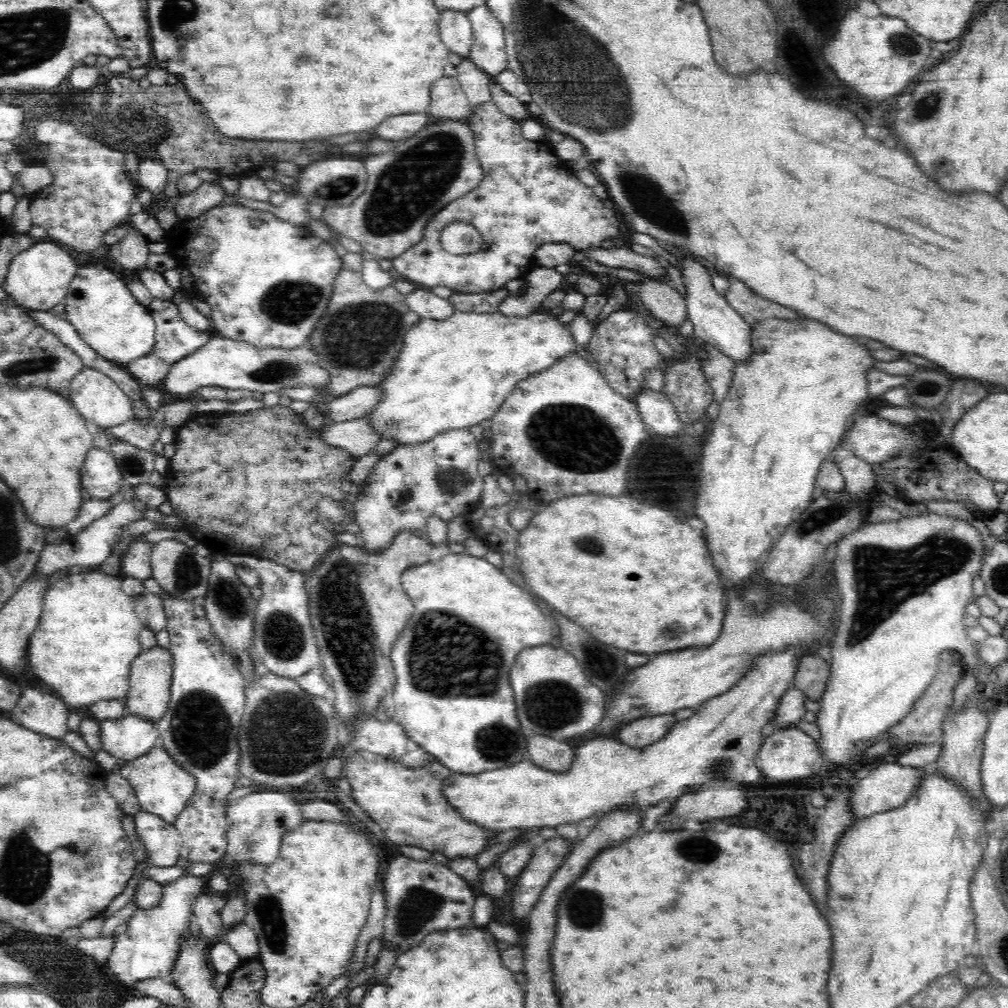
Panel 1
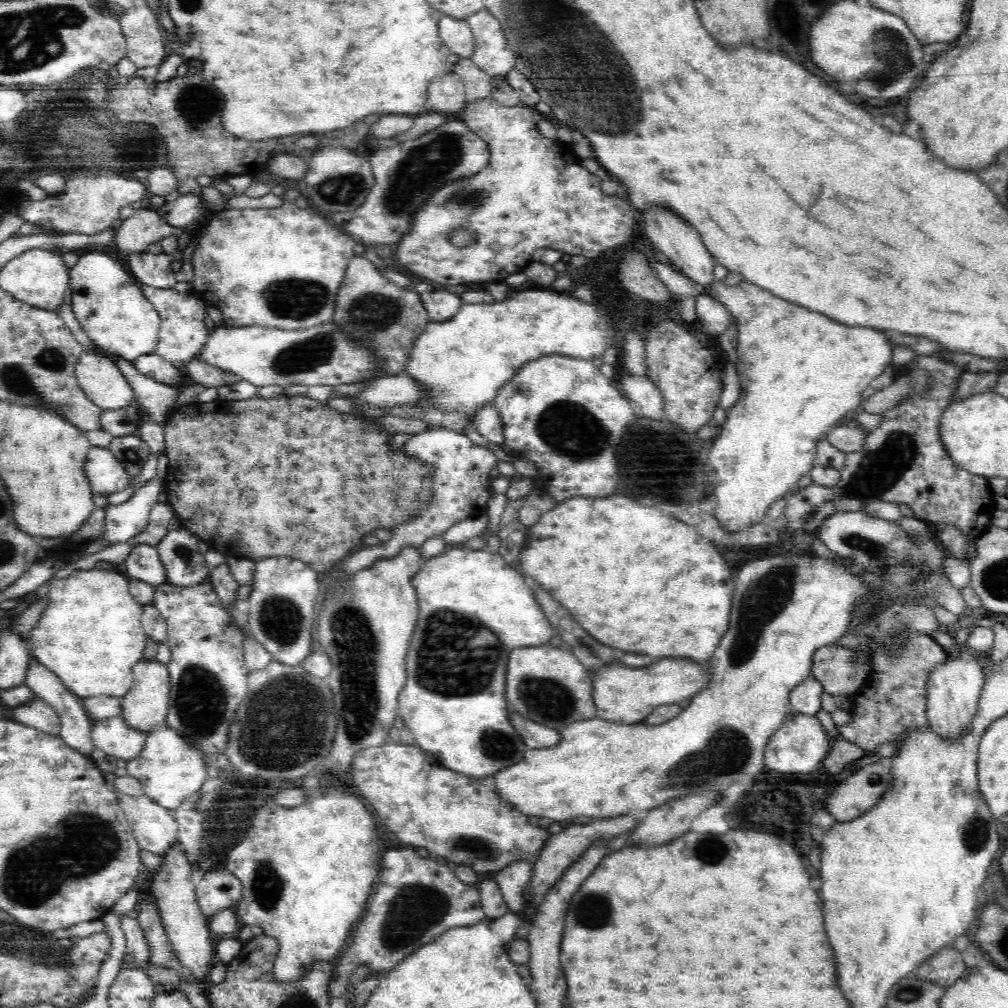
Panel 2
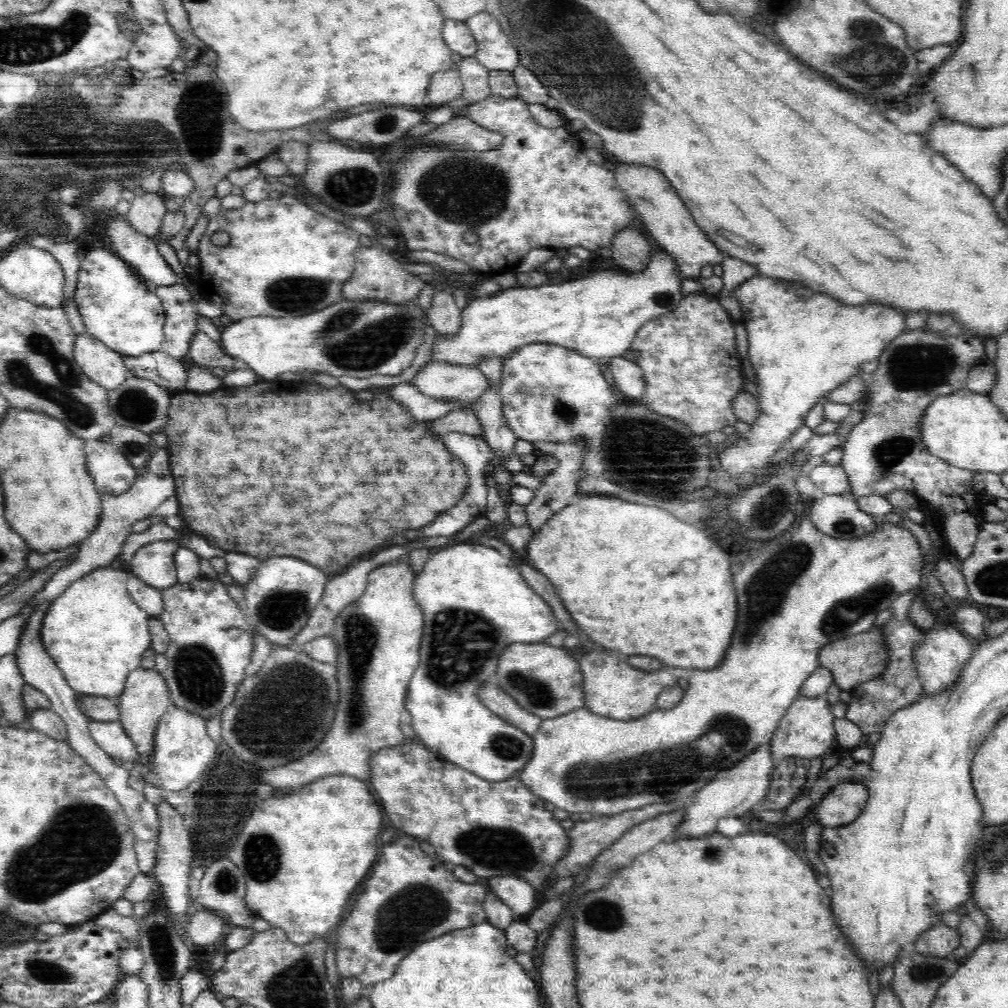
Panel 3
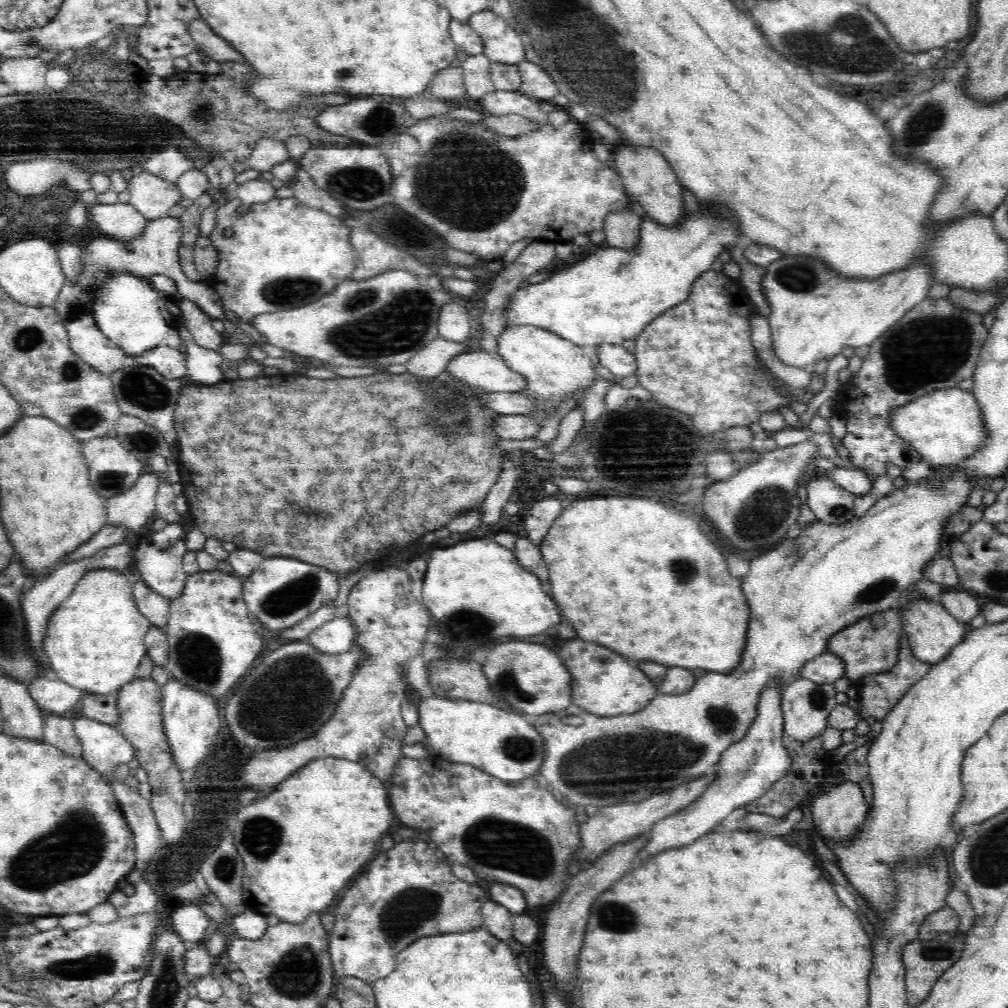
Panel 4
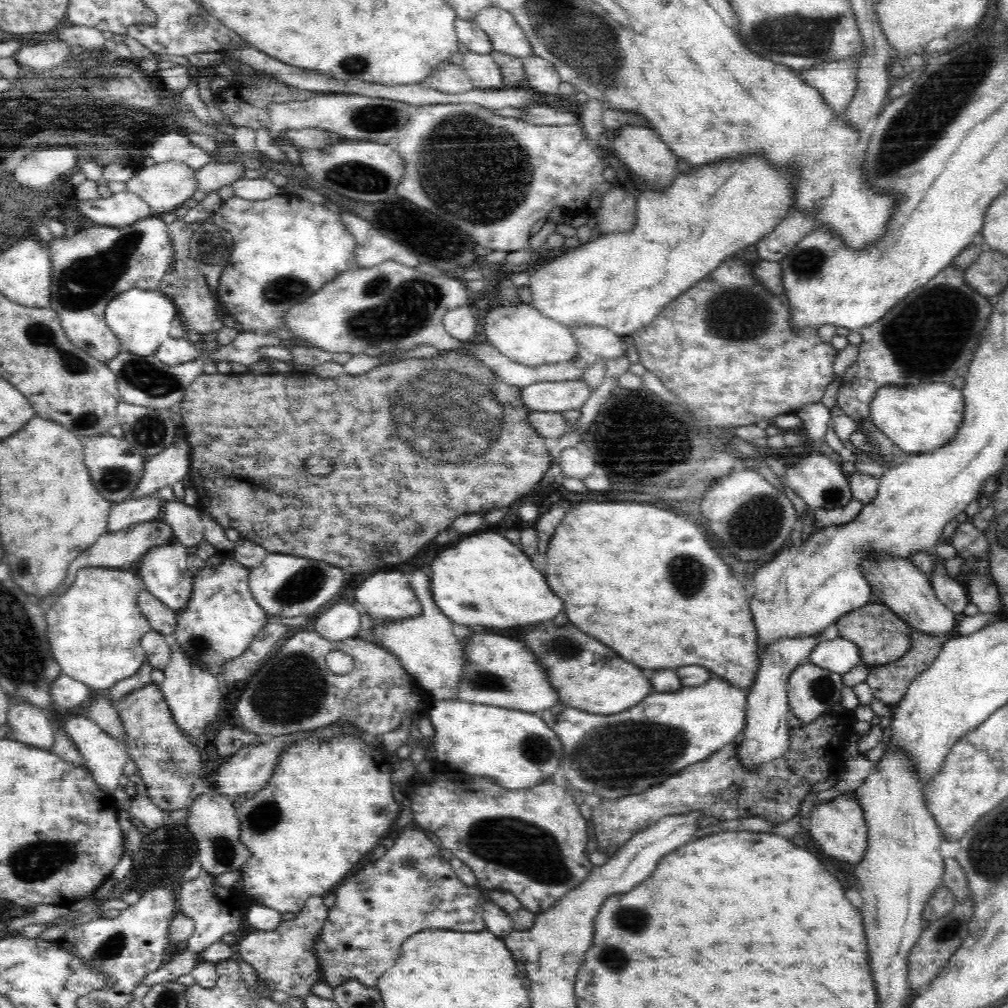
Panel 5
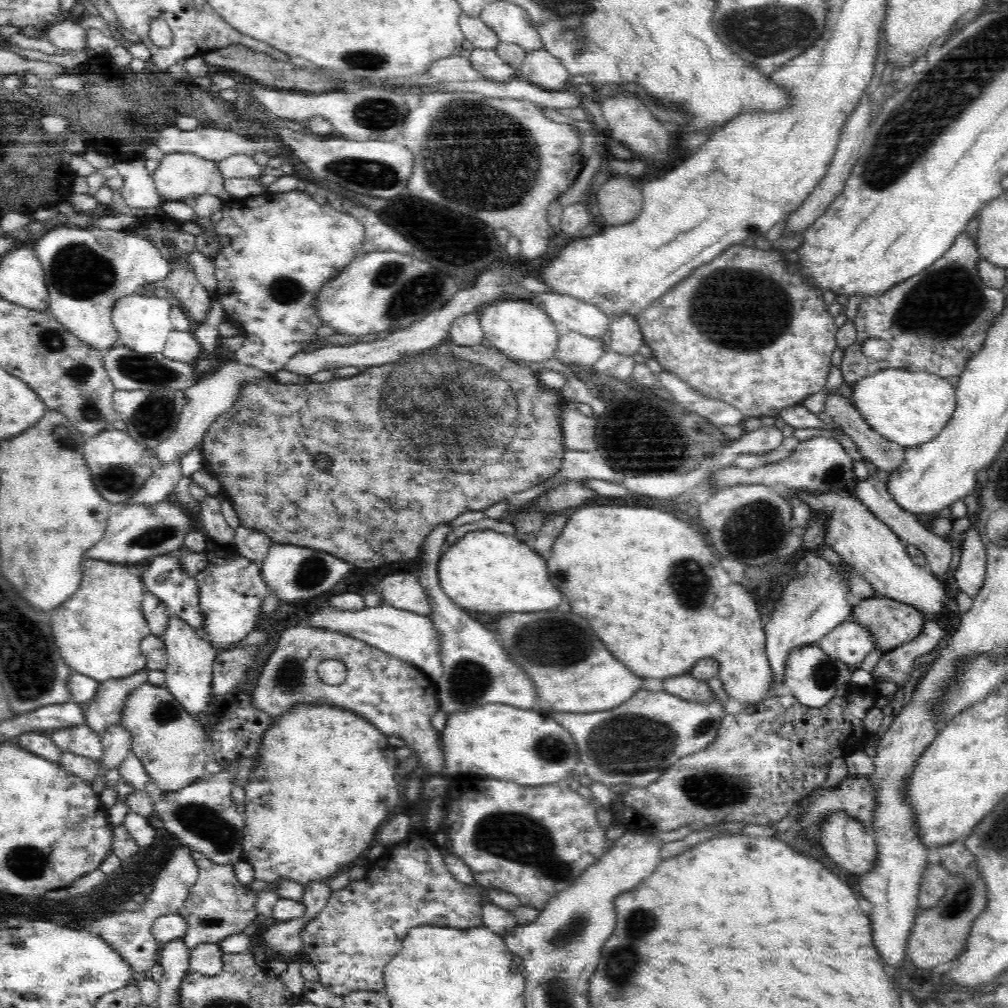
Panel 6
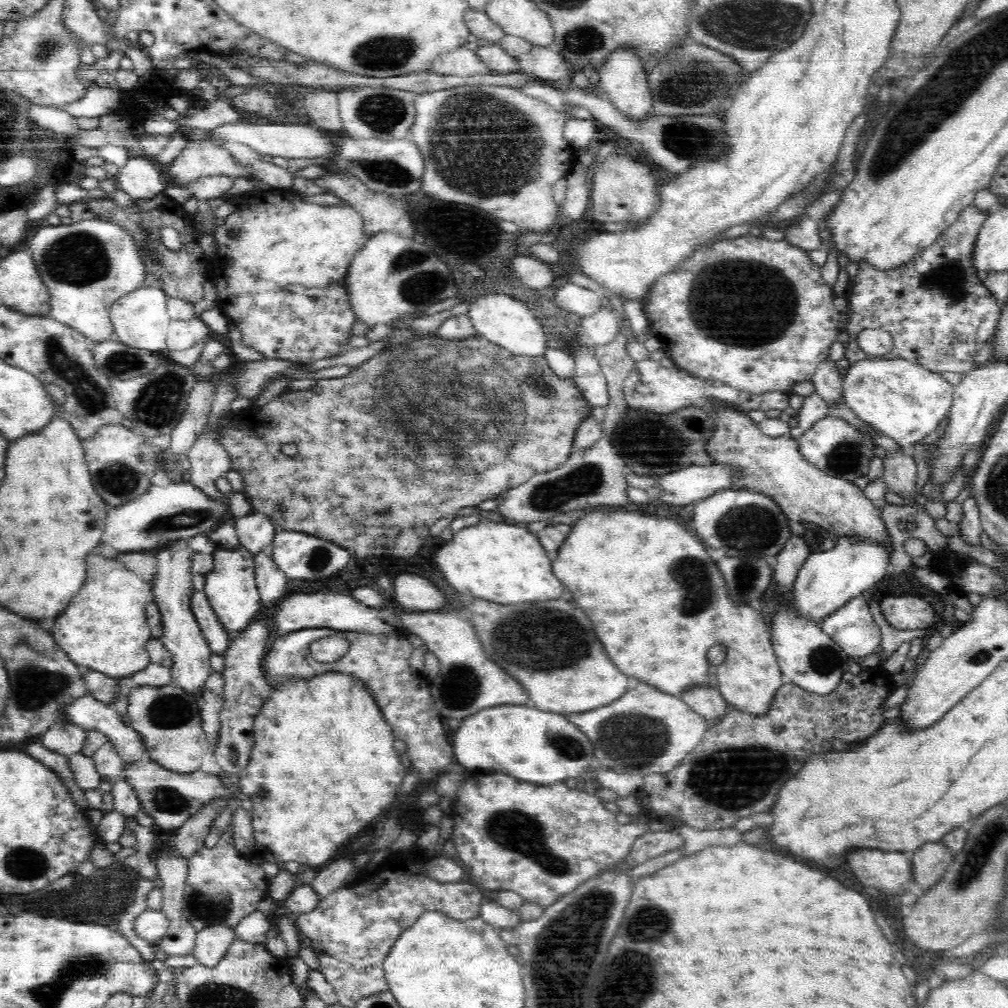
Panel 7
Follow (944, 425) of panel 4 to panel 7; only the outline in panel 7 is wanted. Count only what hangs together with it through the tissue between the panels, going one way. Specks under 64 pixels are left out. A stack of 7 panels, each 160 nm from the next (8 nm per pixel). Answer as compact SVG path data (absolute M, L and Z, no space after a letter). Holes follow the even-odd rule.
M886 356L864 358L860 362L851 363L849 369L842 373L842 396L850 410L905 449L910 449L915 442L926 438L938 428L938 424L950 412L953 394L954 385L948 383L941 373L935 373L904 358L888 359Z

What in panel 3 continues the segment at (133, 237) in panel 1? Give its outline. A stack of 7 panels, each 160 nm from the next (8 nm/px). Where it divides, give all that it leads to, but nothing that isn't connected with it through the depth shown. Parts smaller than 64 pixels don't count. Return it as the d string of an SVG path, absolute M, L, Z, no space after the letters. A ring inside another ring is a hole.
M144 191L143 196L136 197L132 202L126 221L134 231L152 240L160 232L160 226L167 214L164 194Z

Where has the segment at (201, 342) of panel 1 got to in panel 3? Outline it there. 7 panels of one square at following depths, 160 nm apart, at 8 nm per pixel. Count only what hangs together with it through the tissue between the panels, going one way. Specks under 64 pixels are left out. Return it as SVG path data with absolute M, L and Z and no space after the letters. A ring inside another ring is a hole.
M176 283L172 286L157 286L156 296L161 300L165 310L165 324L163 326L164 342L160 348L176 360L187 360L191 343L198 331L198 318L213 318L221 316L223 312L213 302L195 298L184 285Z

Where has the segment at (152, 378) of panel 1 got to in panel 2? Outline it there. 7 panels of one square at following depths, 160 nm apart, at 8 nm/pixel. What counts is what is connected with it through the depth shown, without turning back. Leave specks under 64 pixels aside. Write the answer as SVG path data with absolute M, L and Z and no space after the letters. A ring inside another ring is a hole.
M155 352L135 358L132 364L141 373L168 386L174 386L182 380L183 367L172 364Z

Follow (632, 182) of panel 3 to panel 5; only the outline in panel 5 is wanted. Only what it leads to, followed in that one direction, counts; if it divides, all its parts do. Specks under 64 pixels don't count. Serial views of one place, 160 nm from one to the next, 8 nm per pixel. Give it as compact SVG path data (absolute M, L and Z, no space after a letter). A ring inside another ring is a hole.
M630 125L618 128L610 136L610 156L615 156L628 166L630 172L634 172L638 178L646 182L646 186L652 186L658 190L662 187L670 186L678 173L678 160L673 150L670 150L654 128L643 127L642 125Z

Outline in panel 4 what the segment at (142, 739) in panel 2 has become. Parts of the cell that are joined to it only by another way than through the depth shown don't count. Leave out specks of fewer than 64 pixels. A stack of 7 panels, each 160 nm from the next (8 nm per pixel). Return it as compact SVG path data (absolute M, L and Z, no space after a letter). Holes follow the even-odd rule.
M84 717L74 720L74 730L83 747L82 758L111 784L118 764L135 758L131 743L117 726Z

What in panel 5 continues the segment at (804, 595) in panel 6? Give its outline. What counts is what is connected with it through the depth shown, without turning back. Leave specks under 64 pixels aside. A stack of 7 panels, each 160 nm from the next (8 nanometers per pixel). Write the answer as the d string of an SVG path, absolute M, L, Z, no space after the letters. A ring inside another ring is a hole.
M784 635L766 646L759 656L758 674L747 695L747 723L738 743L737 757L747 770L756 770L781 758L790 747L788 686L794 668L808 660L812 649L820 642L816 638L798 638Z

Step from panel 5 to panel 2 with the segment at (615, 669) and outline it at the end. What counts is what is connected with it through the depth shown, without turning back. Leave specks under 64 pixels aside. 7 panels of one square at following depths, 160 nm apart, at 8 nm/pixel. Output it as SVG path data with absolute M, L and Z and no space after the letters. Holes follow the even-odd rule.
M664 658L646 668L628 668L612 664L608 668L602 668L594 676L593 700L597 717L608 722L642 722L658 706L679 704L693 698L706 688L707 682L707 663L686 662L686 658Z

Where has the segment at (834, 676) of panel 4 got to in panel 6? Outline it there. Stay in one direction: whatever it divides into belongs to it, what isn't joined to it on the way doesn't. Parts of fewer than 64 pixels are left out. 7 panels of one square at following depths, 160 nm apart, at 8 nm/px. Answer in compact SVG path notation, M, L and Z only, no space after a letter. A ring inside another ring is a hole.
M848 619L819 640L819 646L830 658L845 662L851 669L857 668L862 660L876 648L875 638L868 626Z

